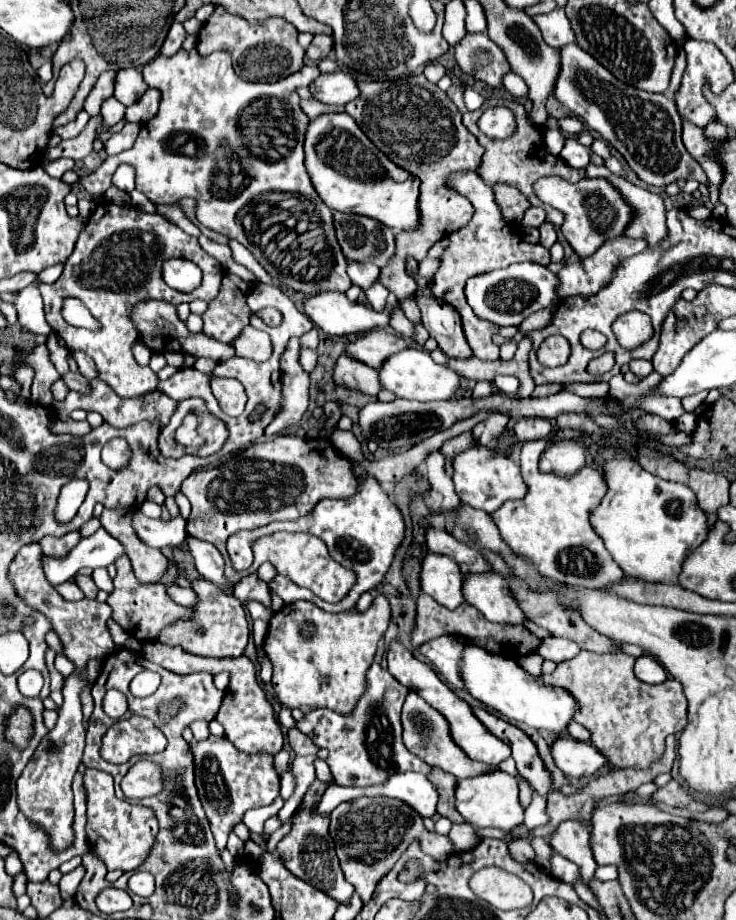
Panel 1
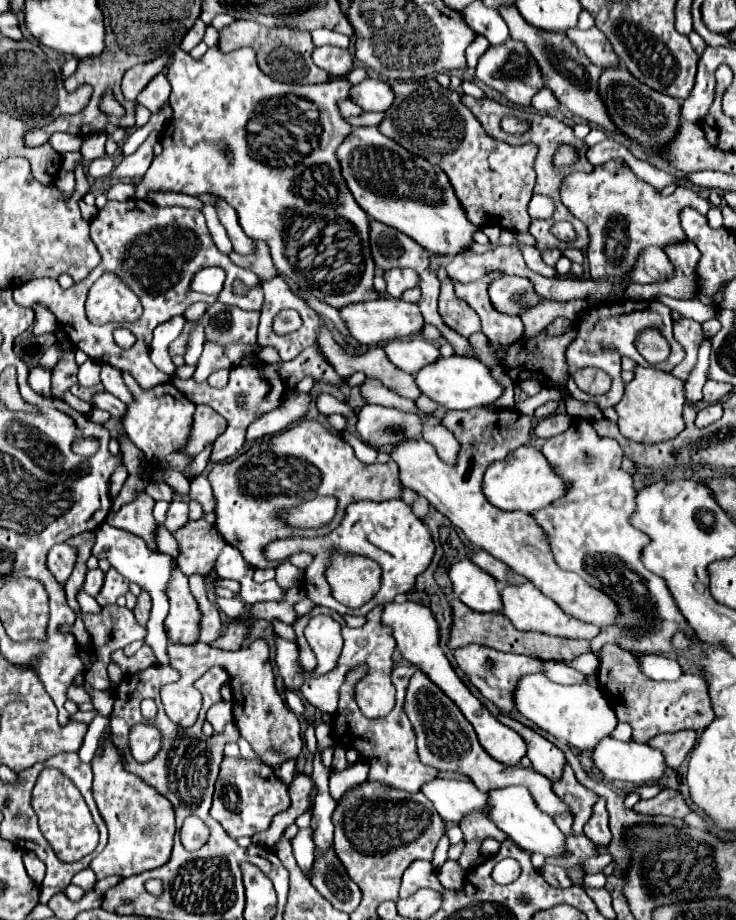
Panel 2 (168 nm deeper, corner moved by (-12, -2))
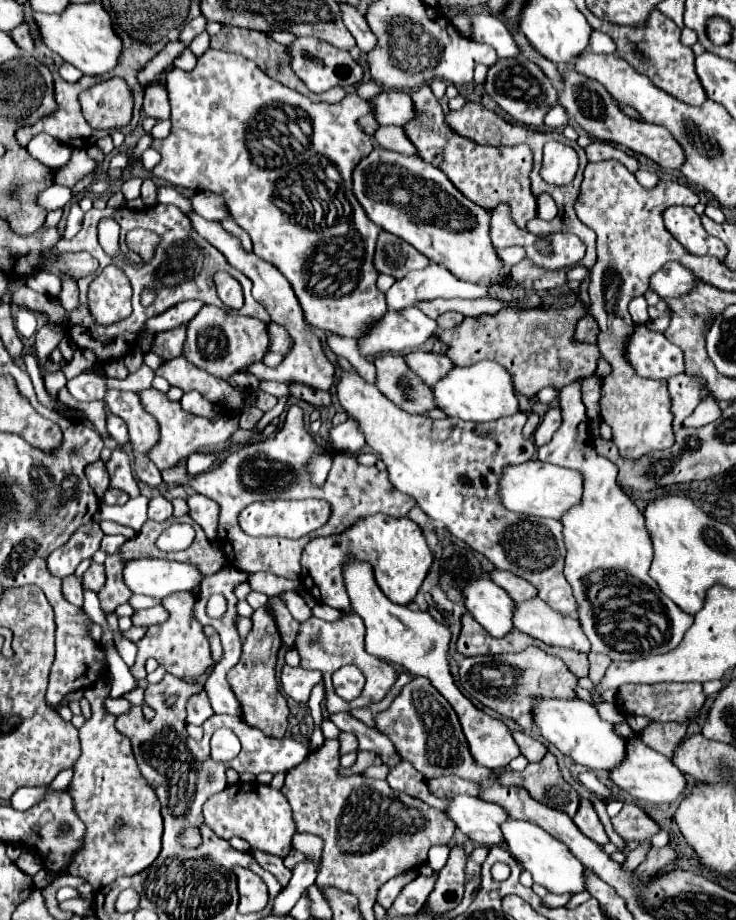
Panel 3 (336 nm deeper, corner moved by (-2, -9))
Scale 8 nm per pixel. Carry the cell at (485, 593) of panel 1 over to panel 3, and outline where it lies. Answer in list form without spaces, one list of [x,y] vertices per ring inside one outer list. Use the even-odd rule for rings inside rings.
[[[530,599],[518,603],[514,611],[514,627],[546,645],[572,647],[574,651],[590,653],[590,641],[586,639],[580,621],[570,615],[554,611],[546,601]],[[560,643],[580,643],[580,645],[560,645]]]

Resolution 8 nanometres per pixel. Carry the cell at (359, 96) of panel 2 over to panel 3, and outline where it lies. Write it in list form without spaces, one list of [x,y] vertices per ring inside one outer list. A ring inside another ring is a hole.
[[[388,89],[374,97],[370,103],[374,103],[374,115],[380,125],[406,125],[416,119],[414,101],[410,99],[410,93]]]

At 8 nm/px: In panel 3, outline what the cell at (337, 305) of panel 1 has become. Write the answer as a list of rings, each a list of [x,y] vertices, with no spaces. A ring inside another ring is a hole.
[[[416,307],[406,311],[388,311],[382,323],[376,323],[374,331],[358,341],[358,347],[364,357],[376,357],[382,353],[410,353],[434,337],[436,329],[436,321],[426,317]]]

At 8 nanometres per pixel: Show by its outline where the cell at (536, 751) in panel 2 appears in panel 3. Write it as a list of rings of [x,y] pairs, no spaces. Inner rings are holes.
[[[514,731],[512,735],[514,735],[514,739],[516,739],[516,743],[518,743],[520,751],[522,751],[522,755],[528,761],[538,761],[538,759],[542,759],[542,755],[546,755],[546,747],[538,739],[532,739],[532,737],[528,737],[522,731]]]

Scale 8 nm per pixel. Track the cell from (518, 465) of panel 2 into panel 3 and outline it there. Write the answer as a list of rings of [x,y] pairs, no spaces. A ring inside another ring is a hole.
[[[532,459],[530,463],[522,463],[516,467],[506,467],[502,475],[502,503],[510,507],[510,511],[534,517],[560,519],[564,513],[568,513],[574,505],[582,501],[582,491],[584,491],[582,473],[552,463],[542,463],[538,459]]]

